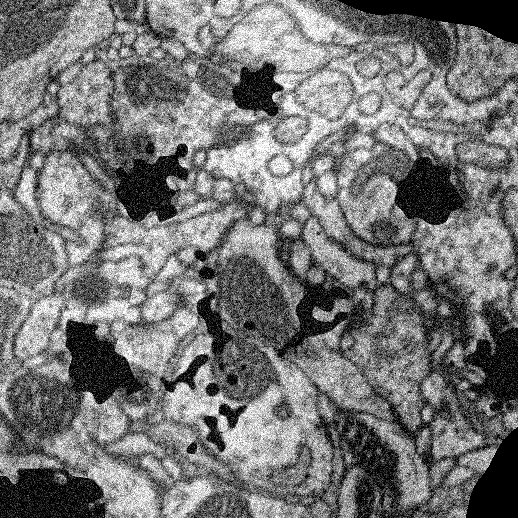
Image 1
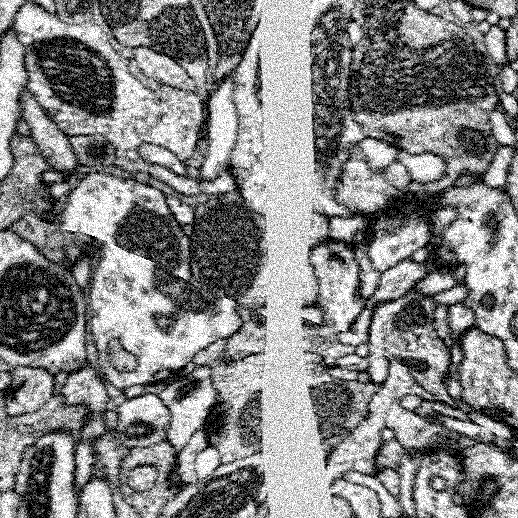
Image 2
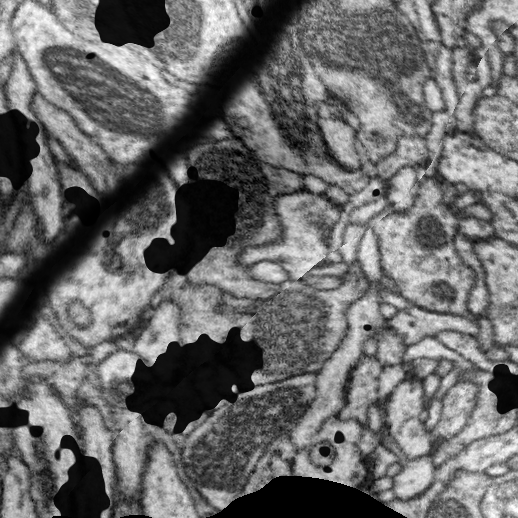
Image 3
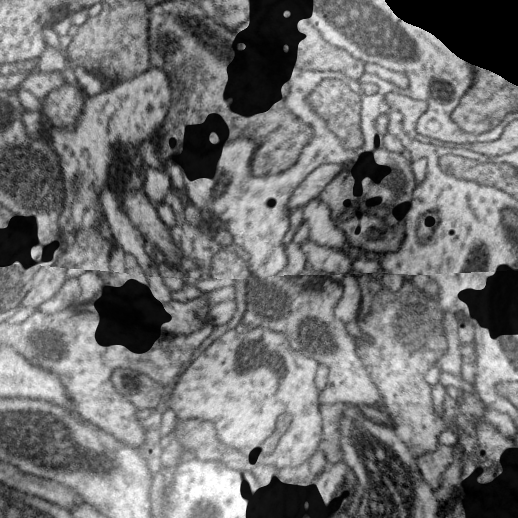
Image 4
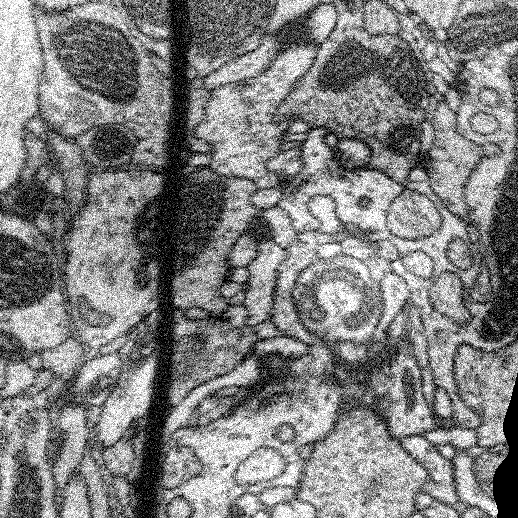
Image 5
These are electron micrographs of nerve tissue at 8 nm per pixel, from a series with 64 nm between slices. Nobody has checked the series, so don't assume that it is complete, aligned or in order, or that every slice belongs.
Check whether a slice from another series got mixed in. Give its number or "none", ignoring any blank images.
none

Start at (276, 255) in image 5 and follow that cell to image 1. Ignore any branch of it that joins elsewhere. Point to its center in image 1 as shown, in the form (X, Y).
(335, 259)

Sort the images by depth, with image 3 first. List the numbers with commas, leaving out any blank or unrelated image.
3, 2, 5, 1, 4

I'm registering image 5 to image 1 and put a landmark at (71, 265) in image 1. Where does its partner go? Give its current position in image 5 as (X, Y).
(219, 67)

